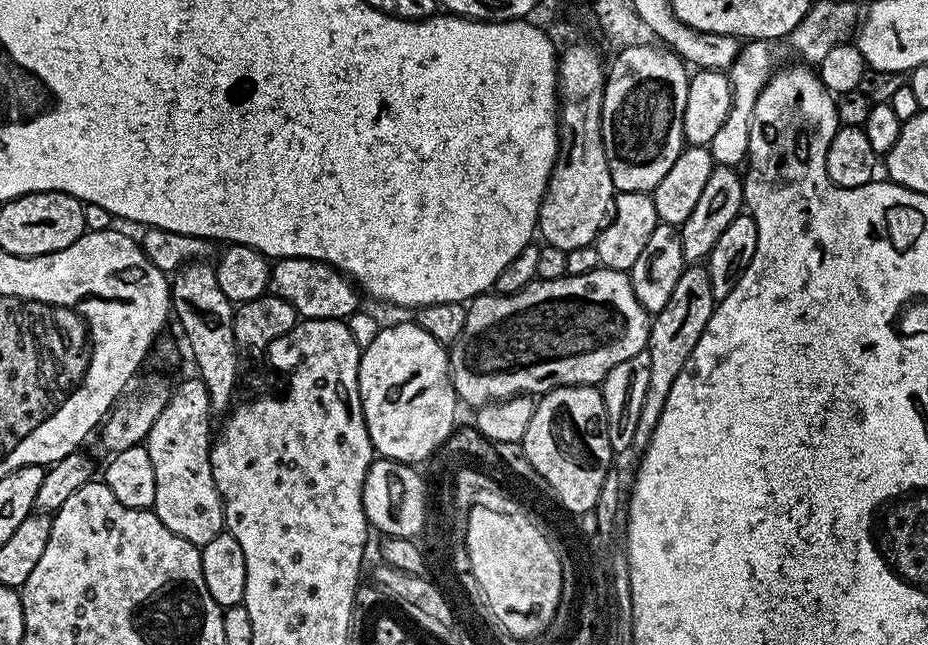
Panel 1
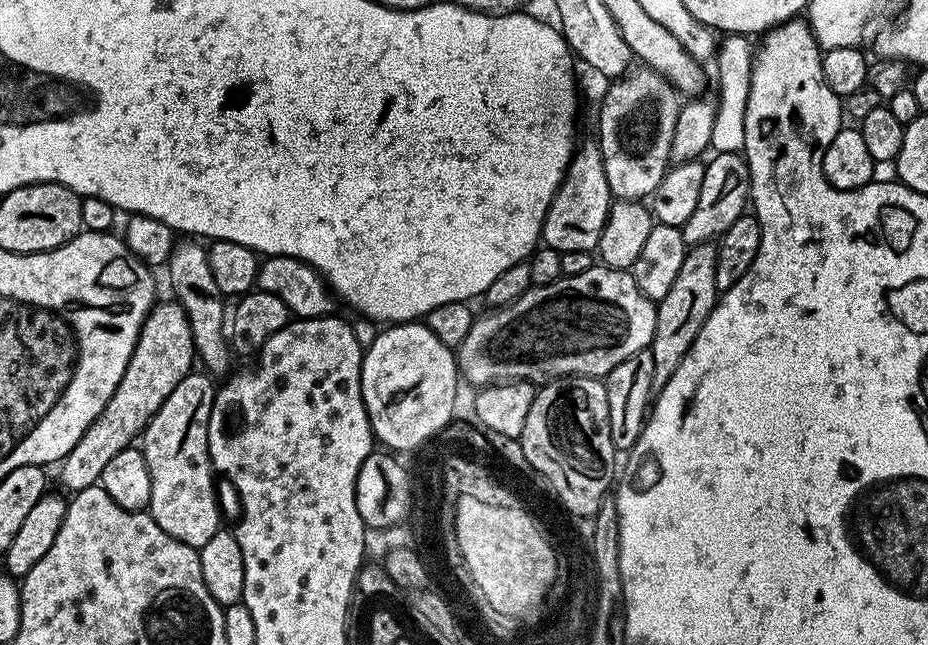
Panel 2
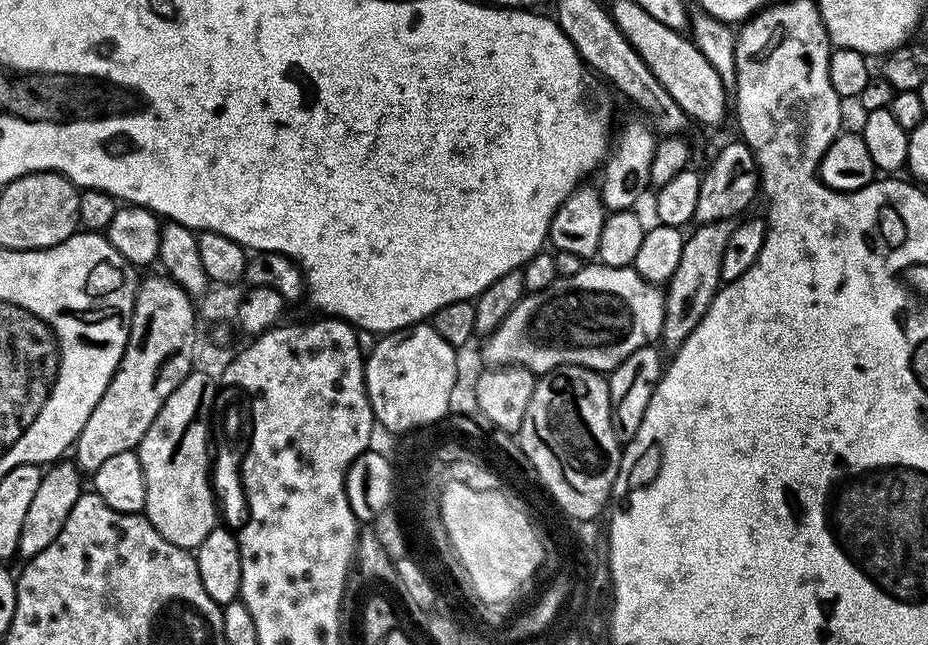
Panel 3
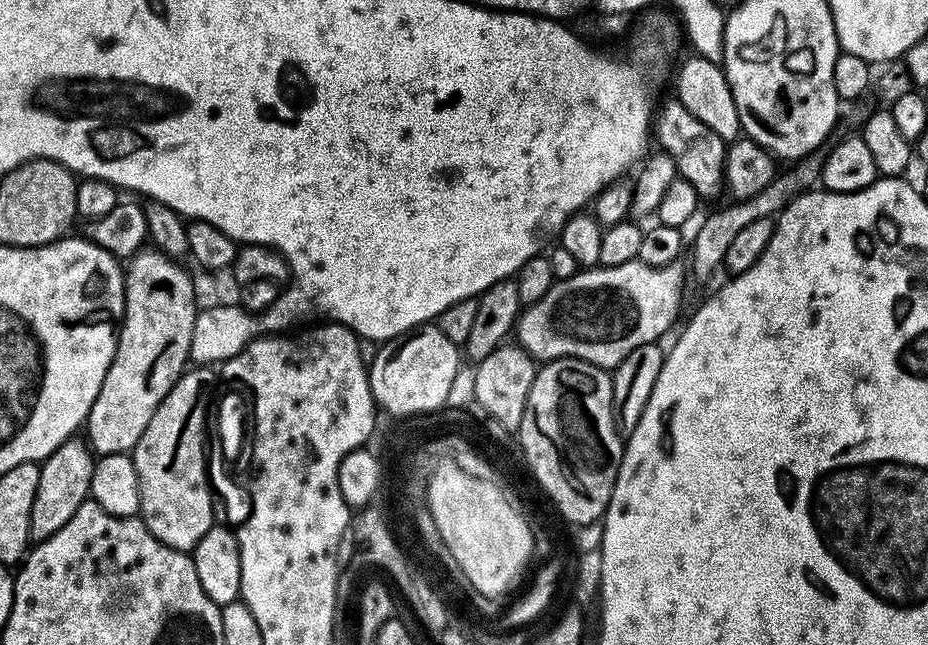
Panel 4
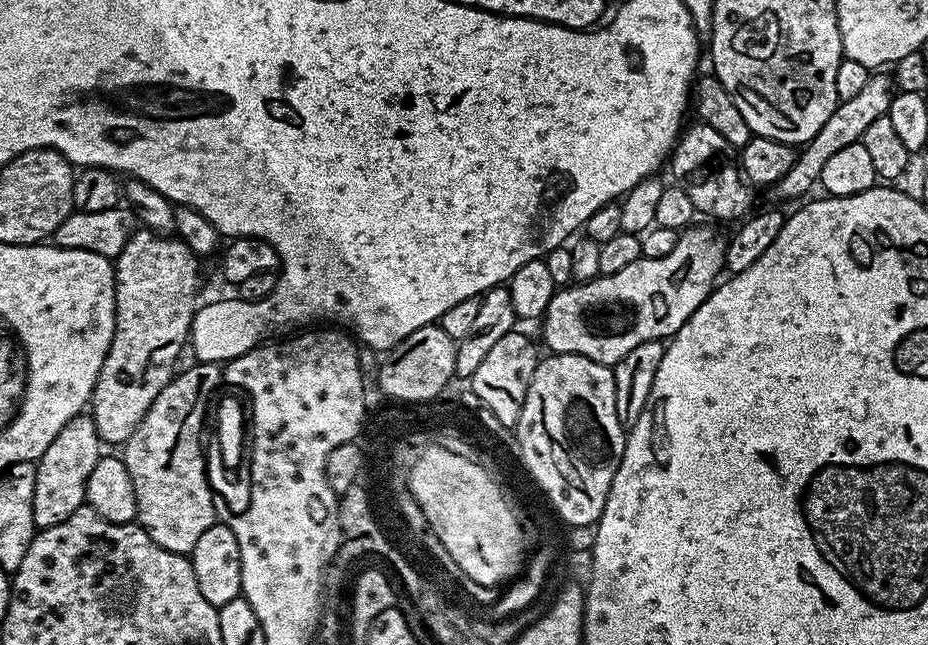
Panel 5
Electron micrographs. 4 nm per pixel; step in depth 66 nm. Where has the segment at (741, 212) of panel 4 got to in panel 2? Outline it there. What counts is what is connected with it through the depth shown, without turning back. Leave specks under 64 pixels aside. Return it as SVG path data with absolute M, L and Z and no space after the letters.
M709 242L691 245L682 258L682 266L678 269L673 285L668 289L666 296L656 304L656 325L650 345L654 358L653 389L659 390L666 386L666 382L670 382L670 374L678 370L690 346L694 346L694 338L698 338L698 330L702 330L706 318L710 318L717 299L716 244Z

